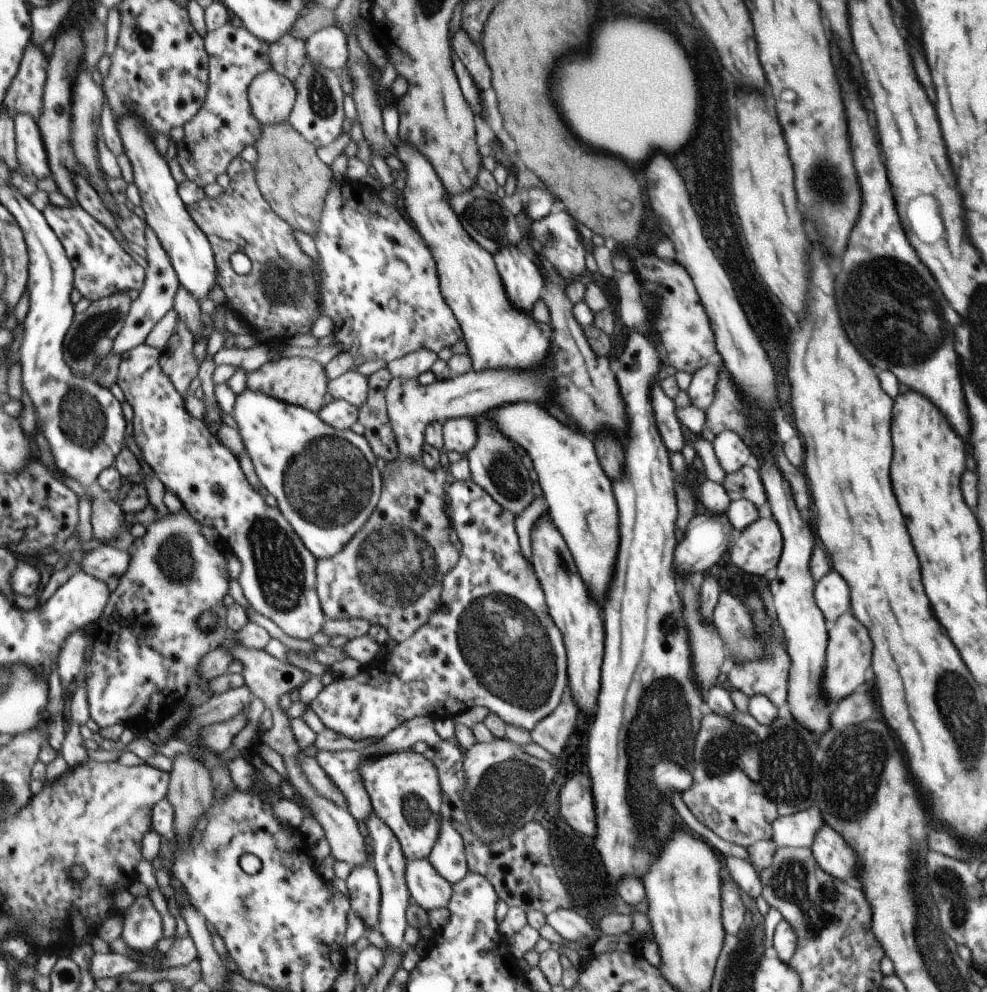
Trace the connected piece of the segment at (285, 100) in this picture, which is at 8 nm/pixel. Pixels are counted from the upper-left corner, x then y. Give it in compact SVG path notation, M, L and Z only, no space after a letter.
M273 68L261 73L250 86L252 110L263 125L289 121L297 98L294 82Z

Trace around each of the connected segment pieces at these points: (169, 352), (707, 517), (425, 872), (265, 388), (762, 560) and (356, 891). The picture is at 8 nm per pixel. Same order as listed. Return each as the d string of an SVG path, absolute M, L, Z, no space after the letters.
M181 318L177 319L175 331L162 349L160 358L163 370L171 377L177 390L185 396L189 386L199 377L199 360L195 358L194 332Z
M725 513L695 515L679 542L679 554L675 554L680 576L711 568L727 551L733 529Z
M427 859L406 860L404 878L411 898L426 912L445 908L452 893L451 885L433 870Z
M281 357L269 359L257 370L247 375L247 388L256 393L282 400L283 402L299 405L319 414L325 406L325 396L330 392L330 378L327 376L326 367L307 357Z
M759 516L743 529L729 550L731 564L749 574L763 576L778 564L782 538L771 517Z
M365 864L352 868L346 884L352 908L359 915L364 927L377 932L381 890L373 867Z

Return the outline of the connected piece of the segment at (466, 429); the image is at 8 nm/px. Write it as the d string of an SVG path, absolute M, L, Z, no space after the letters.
M475 416L459 417L442 423L442 439L444 451L466 454L473 448L477 440L477 425Z

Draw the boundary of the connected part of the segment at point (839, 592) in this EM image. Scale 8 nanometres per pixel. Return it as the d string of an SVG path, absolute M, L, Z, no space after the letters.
M827 572L815 585L814 596L817 598L818 607L832 623L835 618L847 610L849 592L837 572Z

